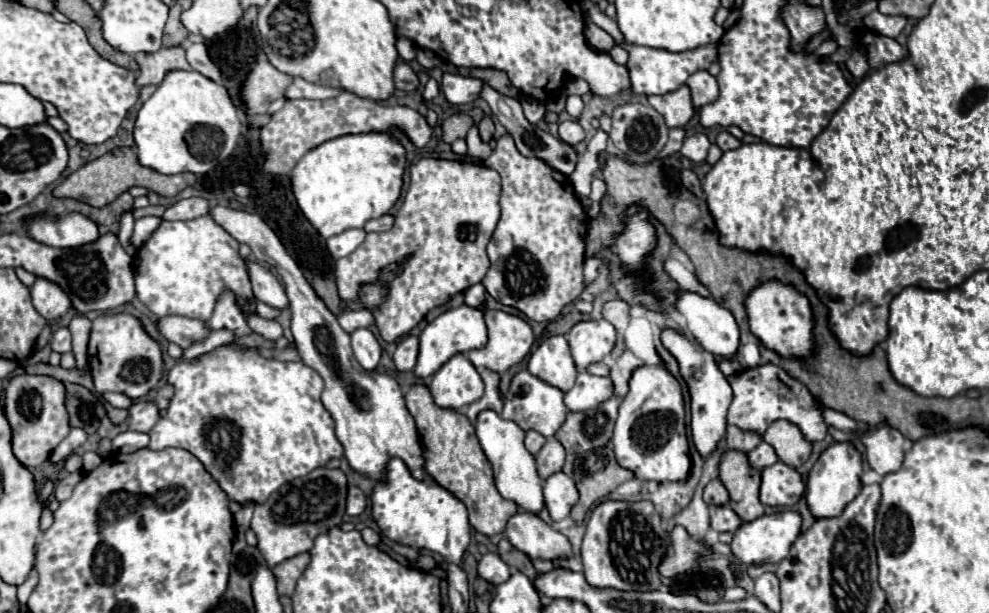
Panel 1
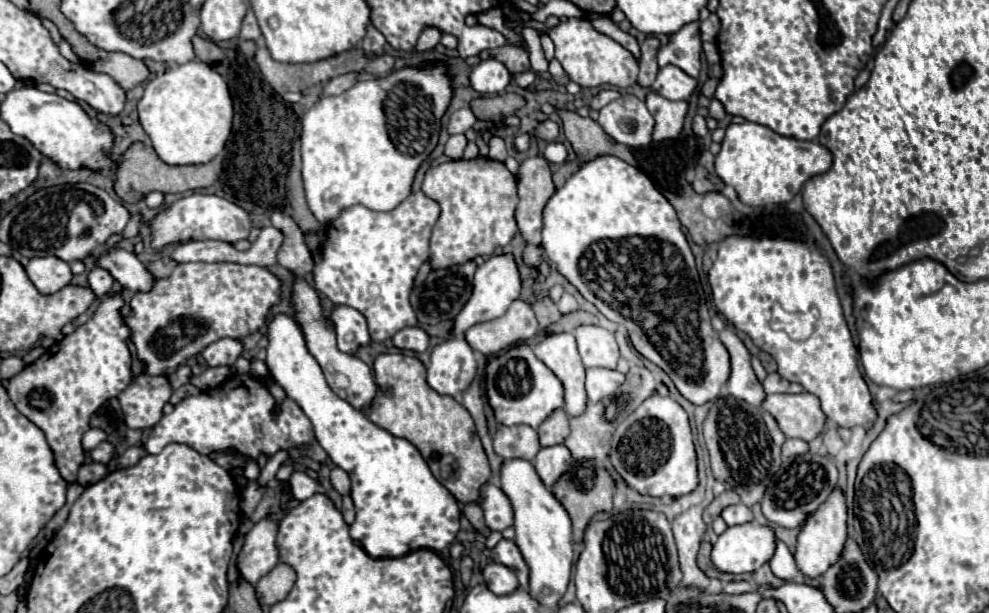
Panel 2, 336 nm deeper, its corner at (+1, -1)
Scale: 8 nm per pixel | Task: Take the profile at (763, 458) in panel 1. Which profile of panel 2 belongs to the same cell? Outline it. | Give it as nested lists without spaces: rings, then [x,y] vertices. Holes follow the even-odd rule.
[[[786,439],[786,443],[782,445],[782,455],[784,457],[794,457],[794,455],[802,455],[808,451],[808,443],[802,439]]]

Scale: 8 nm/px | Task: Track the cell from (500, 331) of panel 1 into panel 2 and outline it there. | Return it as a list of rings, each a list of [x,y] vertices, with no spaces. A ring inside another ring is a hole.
[[[516,299],[506,311],[506,315],[472,325],[466,331],[466,341],[472,349],[484,355],[494,355],[514,343],[532,339],[536,333],[538,321],[532,307],[526,301]]]

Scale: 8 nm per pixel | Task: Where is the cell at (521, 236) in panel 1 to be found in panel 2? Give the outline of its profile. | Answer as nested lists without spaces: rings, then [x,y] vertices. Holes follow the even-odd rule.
[[[532,157],[532,159],[526,159],[522,165],[520,165],[520,183],[518,183],[518,207],[516,207],[516,221],[518,221],[518,229],[520,233],[524,235],[524,239],[528,241],[528,247],[524,249],[524,261],[532,267],[536,267],[540,261],[542,261],[542,255],[544,255],[544,249],[540,245],[540,231],[542,231],[542,209],[546,205],[546,201],[554,195],[556,187],[552,183],[552,173],[550,173],[550,167],[548,167],[548,161],[544,157]]]

